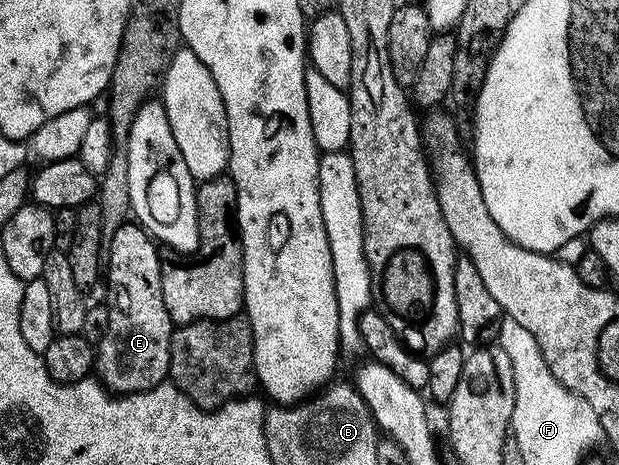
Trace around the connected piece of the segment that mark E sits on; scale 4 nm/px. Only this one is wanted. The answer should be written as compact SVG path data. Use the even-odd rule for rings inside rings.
M126 220L107 238L107 278L109 274L109 319L105 335L95 346L95 374L102 386L114 395L141 394L166 381L169 373L169 335L175 327L163 304L161 260L163 254L152 234L133 220Z

